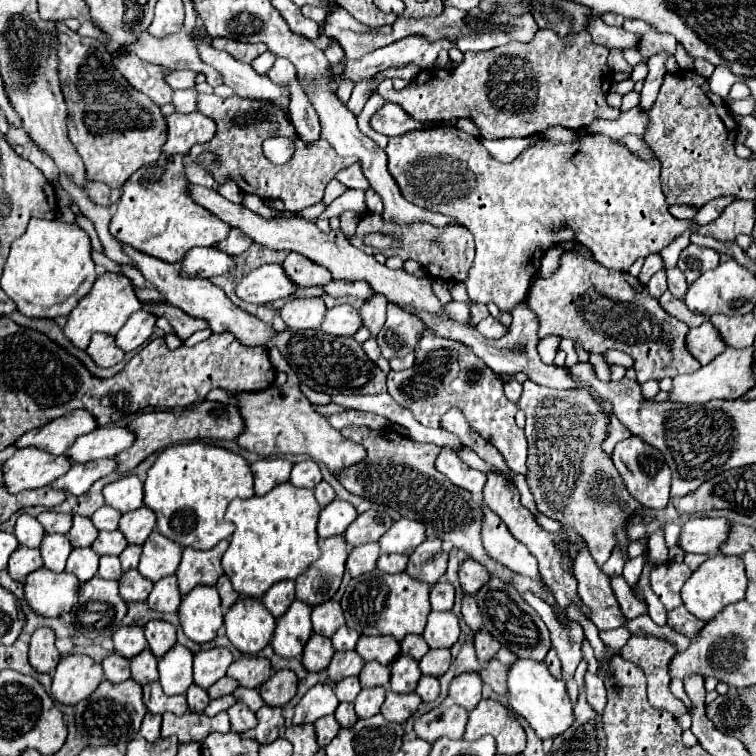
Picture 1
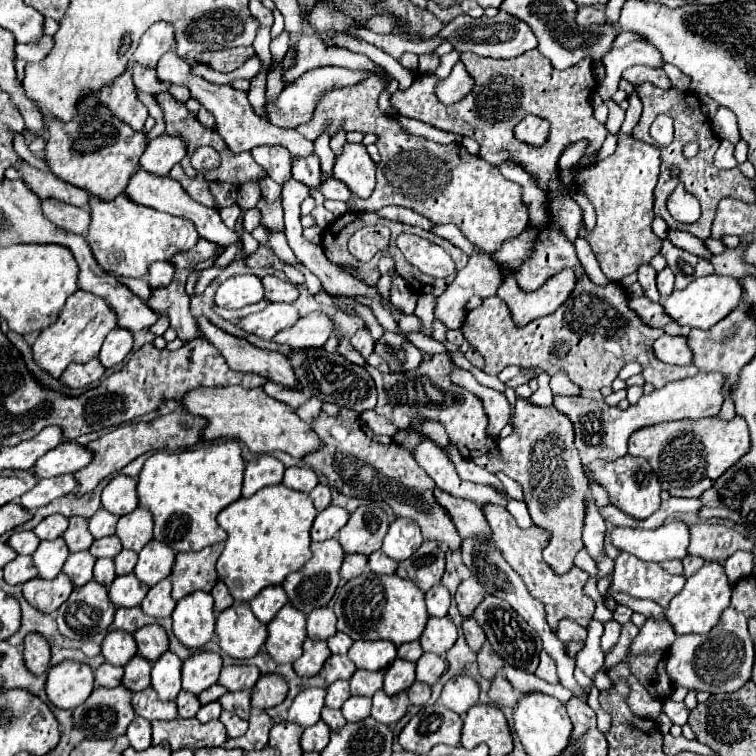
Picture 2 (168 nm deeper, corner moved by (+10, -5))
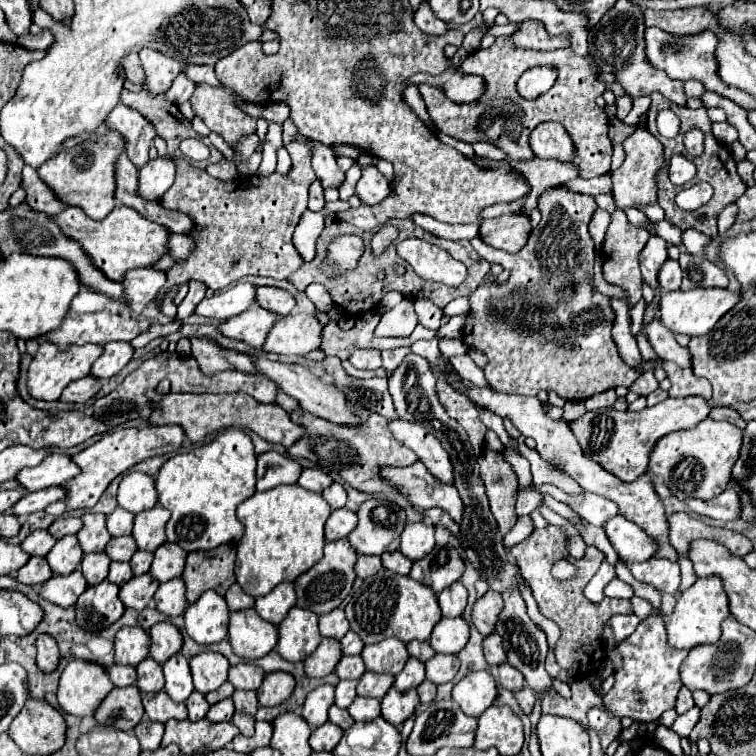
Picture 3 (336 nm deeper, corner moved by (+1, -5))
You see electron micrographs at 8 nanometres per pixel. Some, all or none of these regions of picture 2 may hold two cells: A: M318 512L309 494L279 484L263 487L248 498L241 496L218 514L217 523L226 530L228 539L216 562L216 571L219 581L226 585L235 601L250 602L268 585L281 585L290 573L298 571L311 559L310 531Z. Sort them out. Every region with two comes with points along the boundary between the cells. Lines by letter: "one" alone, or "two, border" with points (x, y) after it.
A: one

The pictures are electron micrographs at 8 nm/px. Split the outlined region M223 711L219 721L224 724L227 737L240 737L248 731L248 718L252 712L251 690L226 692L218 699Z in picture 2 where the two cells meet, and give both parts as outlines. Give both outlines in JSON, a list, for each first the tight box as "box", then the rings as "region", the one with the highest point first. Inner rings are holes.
[{"box":[218,690,252,720],"region":[[[251,690],[226,692],[218,699],[223,710],[236,713],[240,719],[247,720],[252,712]]]},{"box":[219,710,249,737],"region":[[[223,710],[220,714],[219,721],[224,724],[227,732],[227,737],[240,737],[248,731],[249,724],[248,720],[240,719],[236,713],[232,713],[227,710]]]}]

